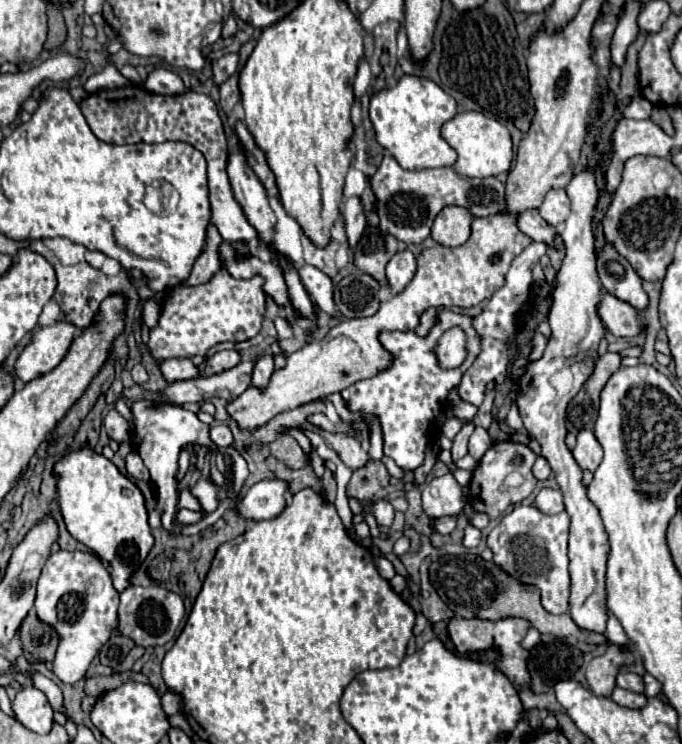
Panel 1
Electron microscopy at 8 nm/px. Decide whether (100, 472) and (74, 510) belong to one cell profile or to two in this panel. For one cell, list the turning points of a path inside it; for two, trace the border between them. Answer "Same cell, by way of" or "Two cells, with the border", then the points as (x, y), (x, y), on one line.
Same cell, by way of (87, 505)

